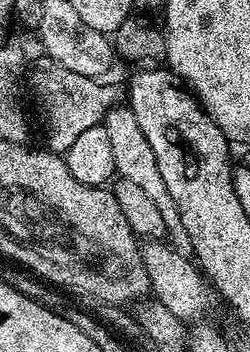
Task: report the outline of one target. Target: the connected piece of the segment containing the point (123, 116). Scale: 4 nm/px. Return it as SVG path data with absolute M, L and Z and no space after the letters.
M121 104L108 111L102 125L106 128L106 136L110 136L110 145L114 151L116 173L131 183L137 183L154 200L158 211L162 214L171 245L184 252L189 249L186 228L182 228L182 220L174 200L170 200L170 192L166 192L166 183L162 180L162 172L158 172L158 160L154 160L154 152L150 152L150 144L146 144L146 136L142 136L142 128L138 128L138 120L134 120L132 110Z

